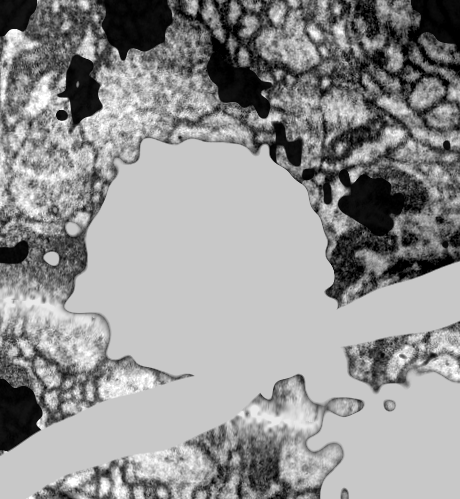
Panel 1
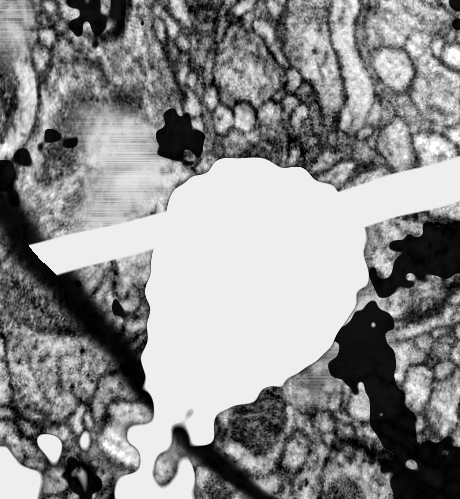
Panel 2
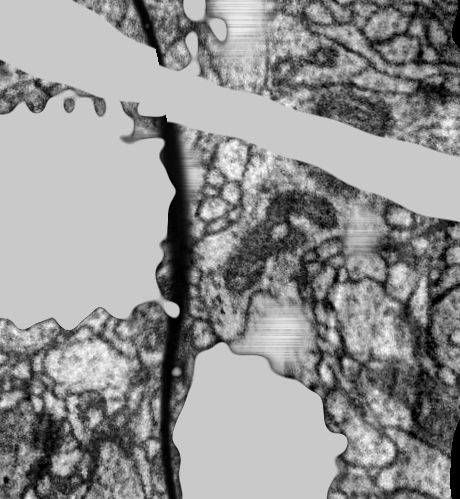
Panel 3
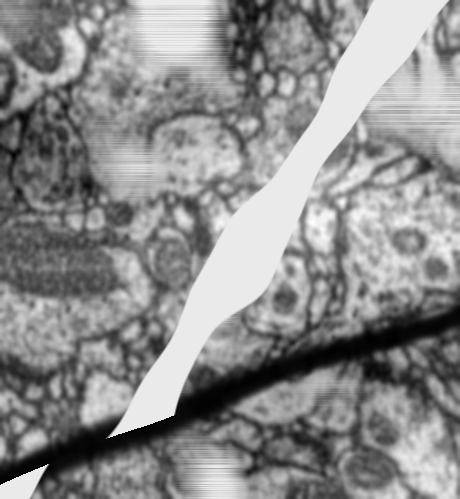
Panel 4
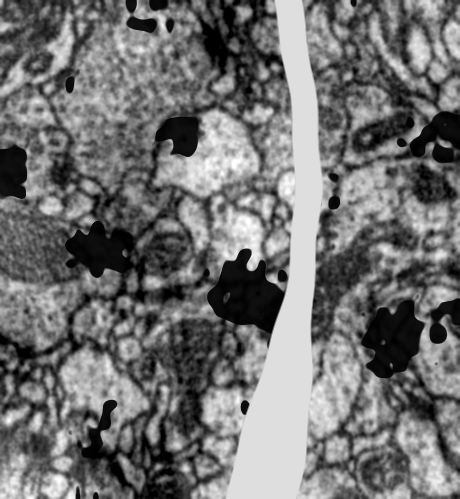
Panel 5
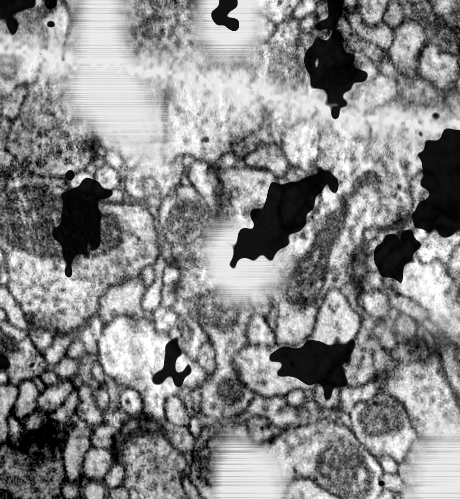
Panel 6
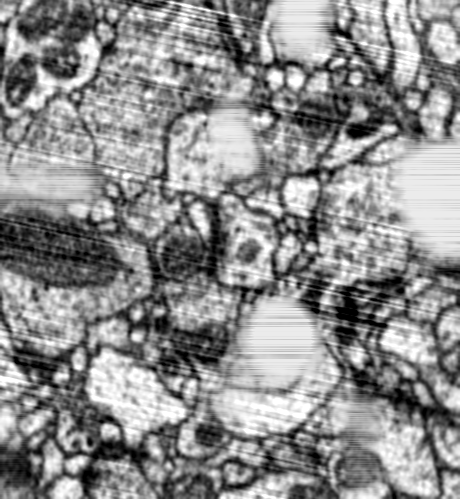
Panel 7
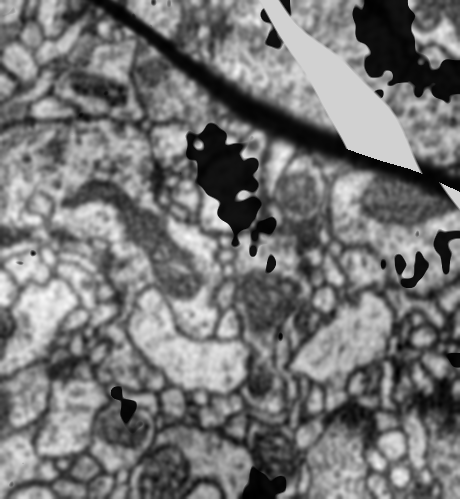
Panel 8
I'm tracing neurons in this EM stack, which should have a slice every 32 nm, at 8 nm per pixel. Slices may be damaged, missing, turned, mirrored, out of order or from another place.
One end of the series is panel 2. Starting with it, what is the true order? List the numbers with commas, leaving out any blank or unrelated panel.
2, 4, 7, 6, 8, 5, 1, 3

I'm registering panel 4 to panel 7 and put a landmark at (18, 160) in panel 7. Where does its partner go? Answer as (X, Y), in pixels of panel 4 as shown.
(19, 169)

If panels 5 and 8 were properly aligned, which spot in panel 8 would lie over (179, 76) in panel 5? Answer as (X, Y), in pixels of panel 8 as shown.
(249, 70)

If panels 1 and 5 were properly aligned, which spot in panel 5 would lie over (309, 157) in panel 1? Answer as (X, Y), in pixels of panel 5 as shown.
(328, 148)

